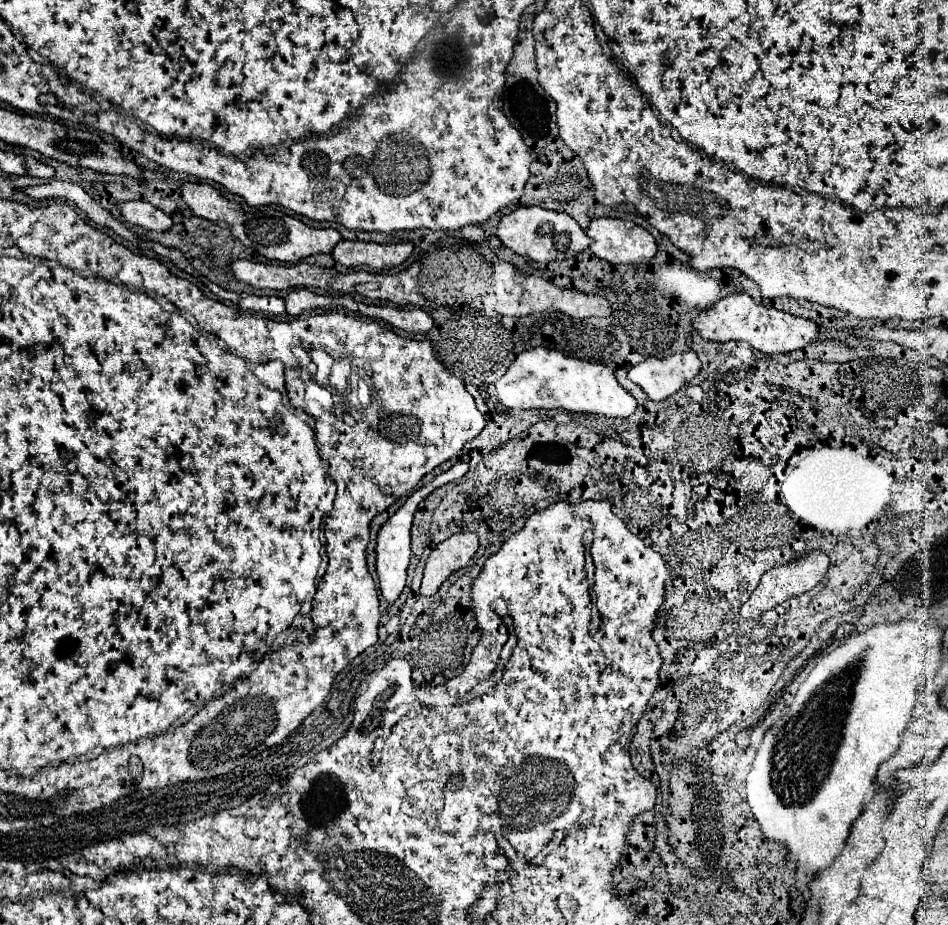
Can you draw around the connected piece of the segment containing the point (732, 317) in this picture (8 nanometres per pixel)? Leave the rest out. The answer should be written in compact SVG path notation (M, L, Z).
M730 294L716 302L712 308L700 312L694 318L694 328L706 340L742 340L748 342L752 348L764 354L786 354L798 348L804 348L810 340L818 336L818 326L812 320L798 318L776 308L756 304L748 294Z

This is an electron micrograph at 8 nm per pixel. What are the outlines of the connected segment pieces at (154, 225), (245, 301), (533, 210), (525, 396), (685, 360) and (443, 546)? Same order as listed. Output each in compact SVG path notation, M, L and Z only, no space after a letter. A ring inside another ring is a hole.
M136 200L136 202L120 202L118 210L120 210L120 214L124 216L126 222L142 226L146 230L164 232L164 230L168 230L172 226L172 220L162 210L158 210L156 206L152 206L148 202L140 202L140 200Z
M204 280L204 284L210 288L212 294L216 294L220 300L228 300L238 304L242 310L248 312L264 312L270 316L284 314L284 300L278 296L254 296L254 294L236 294L230 290L224 290L220 286L214 286L210 280Z
M518 206L514 212L502 216L498 226L498 238L516 254L534 260L534 262L552 262L564 260L588 248L590 238L580 228L580 224L564 212L544 210L540 206Z
M542 346L518 354L506 374L496 382L496 392L506 408L560 408L608 418L628 418L636 410L634 396L620 386L612 368L600 362L564 356L560 350L548 350Z
M678 352L664 360L648 358L630 368L628 378L638 384L654 402L662 402L676 394L686 382L698 376L702 362L696 352Z
M472 532L454 534L454 536L446 538L444 542L440 542L426 560L420 594L422 596L436 594L438 588L442 586L442 582L452 572L466 566L470 562L470 558L476 554L476 550L478 550L478 536Z

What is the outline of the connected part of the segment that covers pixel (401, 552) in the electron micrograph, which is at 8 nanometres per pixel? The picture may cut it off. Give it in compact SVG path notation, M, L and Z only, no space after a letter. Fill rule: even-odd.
M456 462L450 470L438 474L430 484L422 486L420 490L416 490L402 508L398 508L386 522L384 526L380 528L378 532L378 538L376 538L376 572L378 572L378 580L380 580L380 592L382 596L388 600L388 602L394 602L404 584L406 584L406 570L408 570L408 562L410 562L410 526L412 526L412 518L414 518L414 512L416 512L416 506L430 494L434 492L436 488L448 484L448 482L454 482L458 478L462 478L464 474L468 472L468 464L466 462Z

